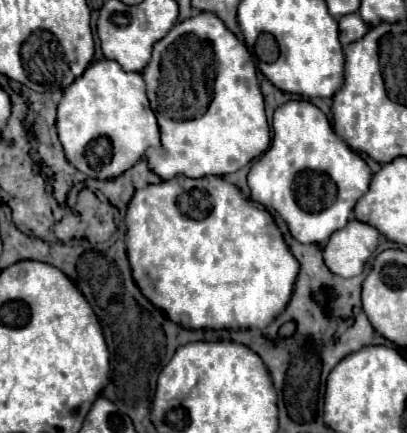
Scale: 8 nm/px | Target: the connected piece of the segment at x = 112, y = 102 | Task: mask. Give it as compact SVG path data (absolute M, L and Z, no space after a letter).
M110 59L92 63L84 75L64 91L58 103L56 129L66 159L92 179L120 177L142 159L148 147L160 143L156 115L150 109L142 75L124 71Z

